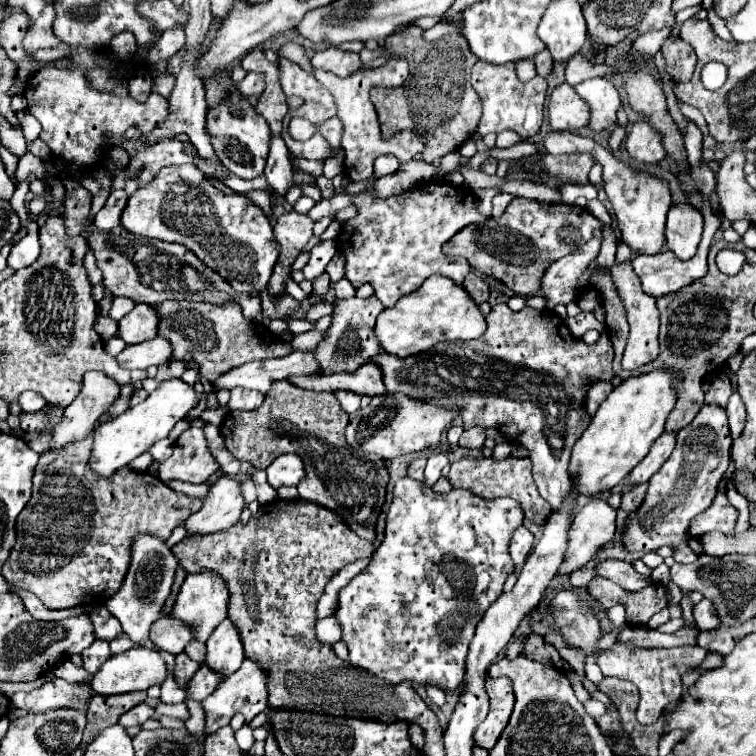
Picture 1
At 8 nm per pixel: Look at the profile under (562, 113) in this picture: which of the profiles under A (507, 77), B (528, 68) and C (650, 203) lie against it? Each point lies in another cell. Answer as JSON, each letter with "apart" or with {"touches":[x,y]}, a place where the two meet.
{"A":{"touches":[545,104]},"B":"apart","C":{"touches":[563,130]}}

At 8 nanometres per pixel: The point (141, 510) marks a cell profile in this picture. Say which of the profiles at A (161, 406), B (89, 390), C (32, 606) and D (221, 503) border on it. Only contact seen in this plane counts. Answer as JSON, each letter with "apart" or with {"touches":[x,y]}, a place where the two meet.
{"A":{"touches":[90,457]},"B":{"touches":[72,442]},"C":{"touches":[45,605]},"D":{"touches":[194,513]}}

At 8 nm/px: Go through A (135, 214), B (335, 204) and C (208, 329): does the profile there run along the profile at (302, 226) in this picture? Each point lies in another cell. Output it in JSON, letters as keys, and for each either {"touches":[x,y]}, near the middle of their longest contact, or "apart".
{"A":{"touches":[278,255]},"B":{"touches":[310,218]},"C":"apart"}

